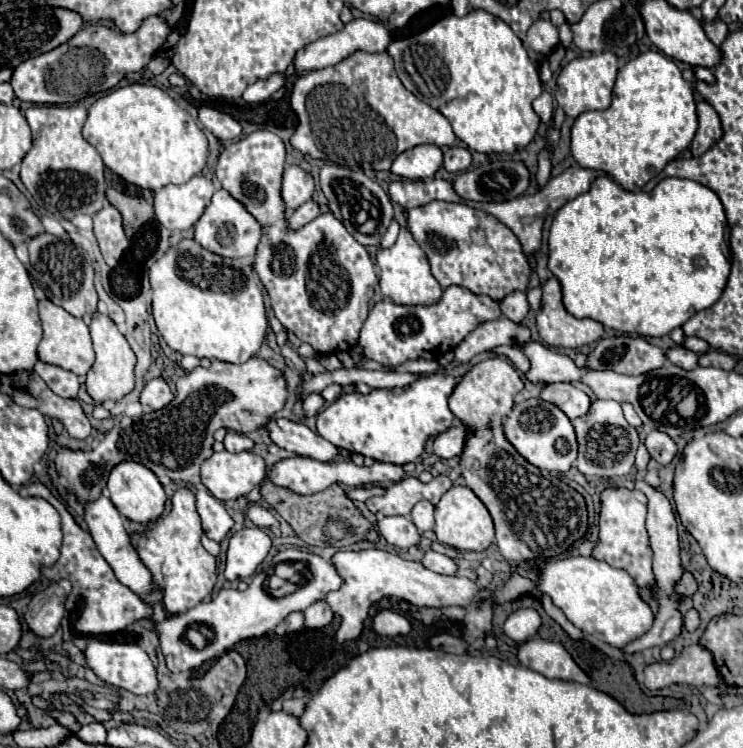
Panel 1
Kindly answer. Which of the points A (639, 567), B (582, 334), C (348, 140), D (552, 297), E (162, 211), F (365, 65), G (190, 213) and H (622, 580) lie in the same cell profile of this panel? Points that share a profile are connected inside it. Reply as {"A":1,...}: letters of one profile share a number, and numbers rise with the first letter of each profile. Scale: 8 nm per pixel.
{"A":1,"B":2,"C":3,"D":2,"E":4,"F":3,"G":4,"H":5}

